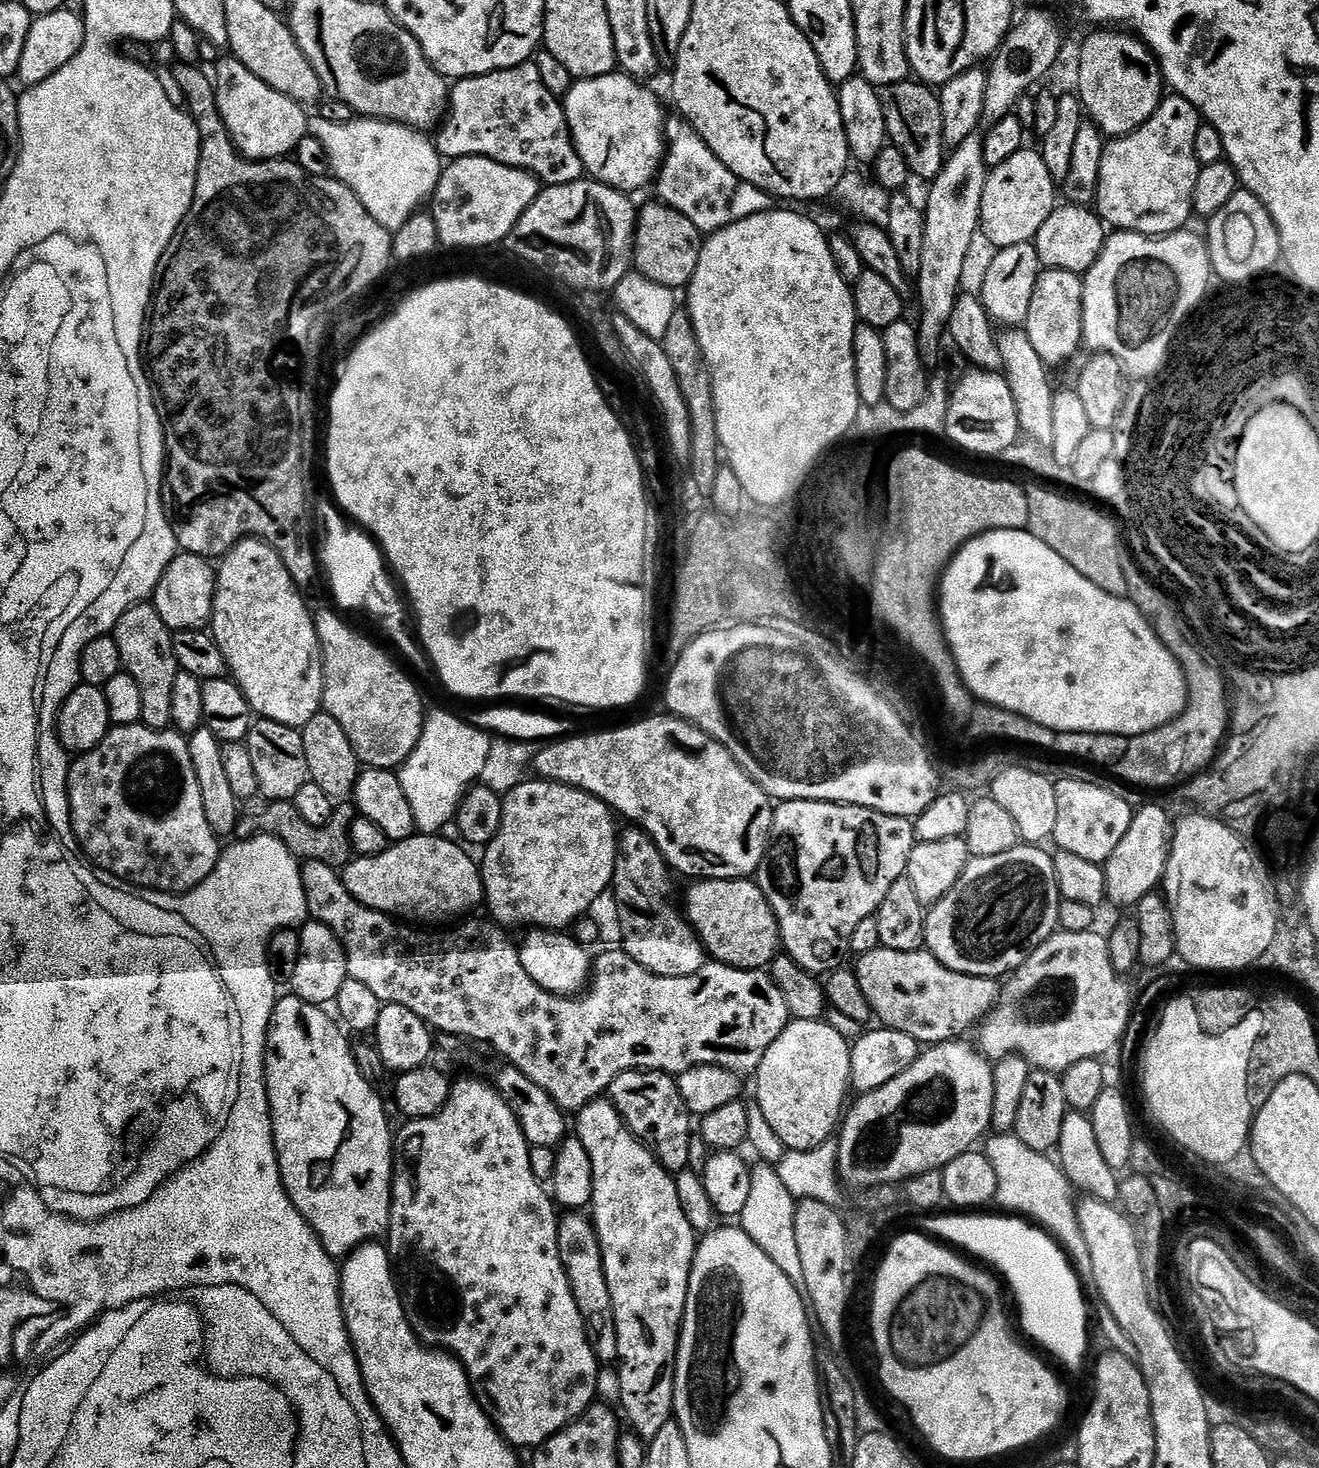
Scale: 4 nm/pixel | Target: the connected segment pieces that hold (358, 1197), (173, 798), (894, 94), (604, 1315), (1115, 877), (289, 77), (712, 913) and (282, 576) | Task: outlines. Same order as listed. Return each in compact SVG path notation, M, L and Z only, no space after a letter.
M287 994L288 996L281 995L277 999L274 1010L272 1011L272 1017L268 1023L268 1041L264 1047L264 1085L268 1088L268 1108L272 1111L272 1133L274 1134L274 1142L276 1143L276 1157L278 1158L278 1166L280 1167L280 1177L284 1183L284 1188L288 1191L288 1196L294 1202L296 1209L302 1214L302 1218L312 1227L316 1237L322 1242L322 1246L327 1250L329 1254L334 1258L347 1258L355 1248L360 1247L362 1244L366 1244L375 1241L377 1238L383 1237L388 1230L388 1223L390 1222L390 1210L392 1209L392 1170L394 1167L394 1128L388 1125L388 1112L384 1109L384 1104L380 1101L378 1093L372 1089L370 1081L364 1077L364 1072L360 1069L360 1064L356 1061L356 1056L352 1053L352 1048L348 1045L349 1037L346 1035L345 1029L341 1027L339 1023L331 1015L327 1016L325 1009L319 1004L311 1004L306 1002L302 998L298 998L294 994Z
M142 722L113 727L94 750L79 753L71 761L68 805L72 811L72 836L79 851L101 873L127 880L136 888L188 892L199 886L220 860L222 840L206 822L198 774L194 774L194 762L190 762L188 741L179 731L159 732Z
M915 78L887 85L879 95L890 144L901 152L916 180L935 180L937 174L944 169L946 159L939 95L929 85Z
M568 1214L568 1217L560 1220L558 1250L562 1254L562 1266L566 1270L572 1293L578 1302L578 1310L582 1310L588 1325L588 1340L592 1343L596 1359L601 1365L612 1366L619 1361L620 1355L616 1323L610 1302L610 1286L606 1286L604 1259L596 1229L587 1215L580 1215L584 1214Z
M1148 804L1137 811L1130 822L1130 830L1118 846L1114 846L1114 854L1104 861L1102 867L1105 876L1105 890L1107 899L1128 910L1135 909L1146 894L1157 891L1164 879L1164 872L1168 869L1168 854L1170 851L1170 824L1168 816L1156 804Z
M228 6L225 10L225 18L228 26L228 36L229 40L227 45L229 49L232 48L231 55L238 61L242 62L247 69L250 70L252 74L256 77L261 78L262 82L266 82L268 86L270 86L274 90L278 90L279 93L286 94L287 97L290 97L291 100L298 101L302 105L311 105L316 104L320 100L320 95L323 94L324 88L320 85L320 79L322 79L321 73L318 73L314 70L312 66L310 66L309 60L306 58L304 52L300 48L300 45L296 42L296 37L291 32L291 28L287 25L287 23L283 20L282 16L277 15L278 12L273 8L266 8L263 6L257 6L257 8L234 8L234 6Z
M755 879L701 880L693 885L688 892L686 919L700 937L705 953L715 963L731 968L751 972L767 969L782 948L780 927Z
M240 540L224 553L216 568L210 632L220 647L231 679L244 692L257 717L301 730L310 718L314 718L314 714L322 711L324 703L324 656L320 652L313 609L308 609L304 600L307 600L305 593L297 588L294 578L290 578L290 570L286 570L282 558L265 540Z

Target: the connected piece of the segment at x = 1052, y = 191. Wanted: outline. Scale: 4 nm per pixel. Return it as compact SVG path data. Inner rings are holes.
M1031 146L1021 148L1018 154L1006 158L1002 166L991 169L988 173L986 190L982 190L982 214L980 215L982 236L985 236L996 250L1035 241L1038 230L1042 230L1042 222L1046 222L1046 218L1050 218L1050 214L1058 207L1056 188L1058 188L1057 181L1052 179L1050 170L1046 170L1046 162L1041 158L1039 151Z

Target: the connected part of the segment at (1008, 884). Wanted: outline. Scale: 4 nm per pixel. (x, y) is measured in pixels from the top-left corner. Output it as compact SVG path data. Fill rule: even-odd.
M1021 842L1006 854L994 854L994 858L972 856L953 888L927 909L927 951L962 974L1001 978L1015 973L1058 928L1061 895L1053 853L1044 850Z

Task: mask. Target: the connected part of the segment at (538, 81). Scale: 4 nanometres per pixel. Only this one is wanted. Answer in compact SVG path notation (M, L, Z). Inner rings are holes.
M534 62L498 70L485 76L468 76L465 80L455 81L448 94L443 124L444 129L434 136L434 143L436 151L449 161L463 156L490 158L499 164L526 170L544 186L569 184L585 179L584 163L572 141L561 97L546 90L542 83L542 74L538 74L538 66Z

